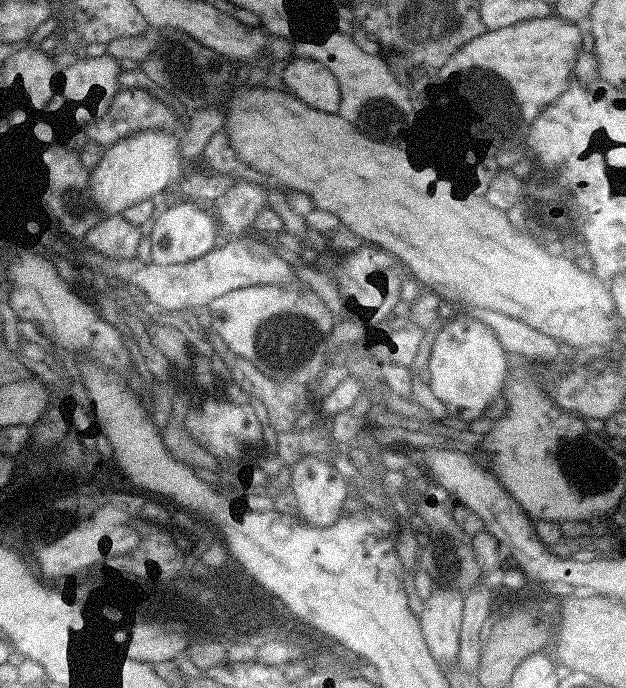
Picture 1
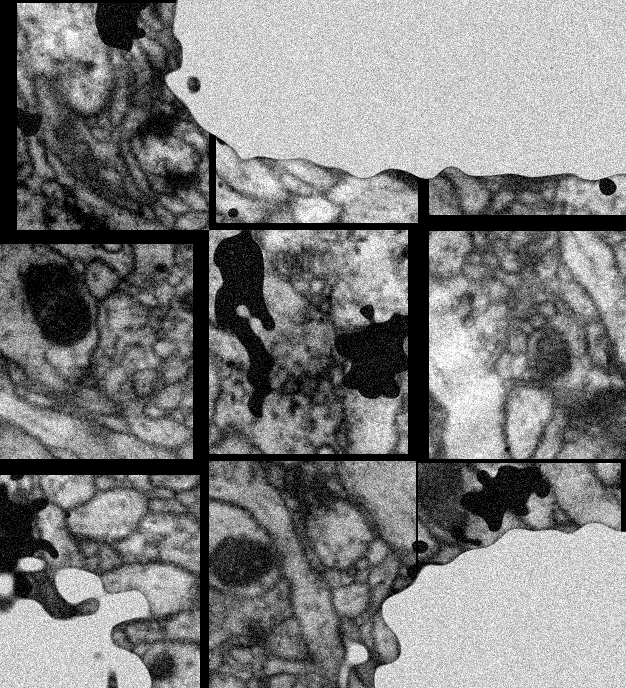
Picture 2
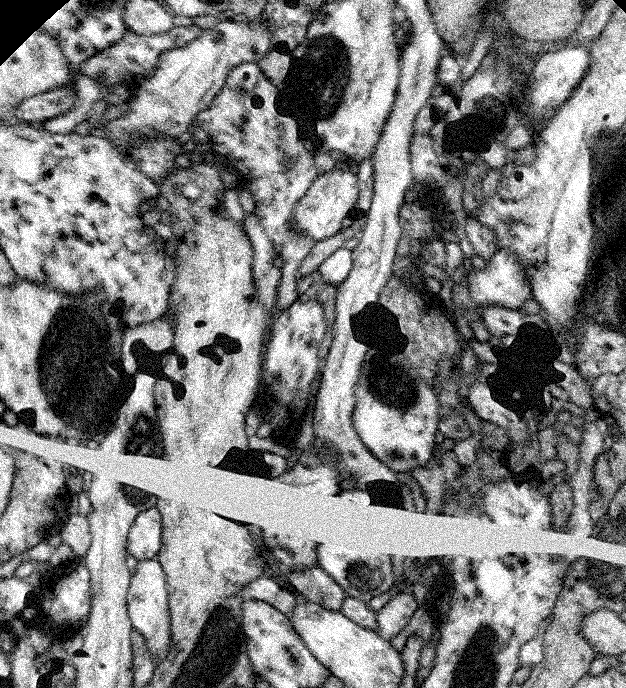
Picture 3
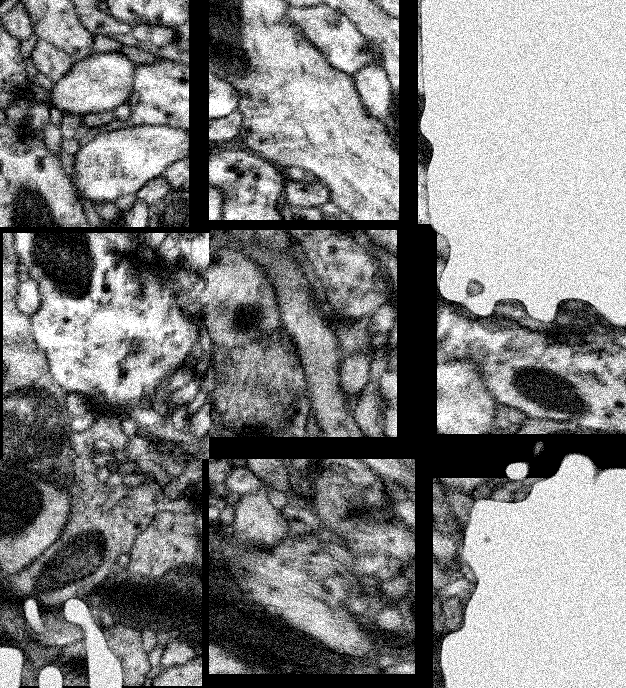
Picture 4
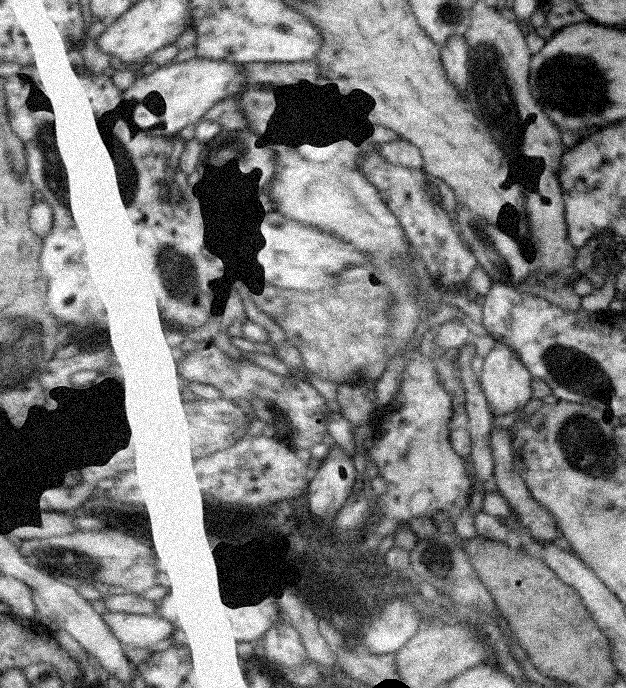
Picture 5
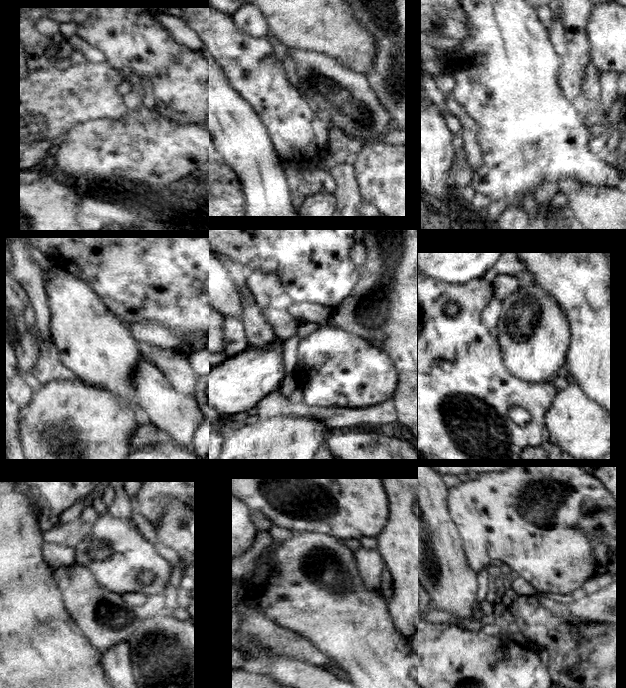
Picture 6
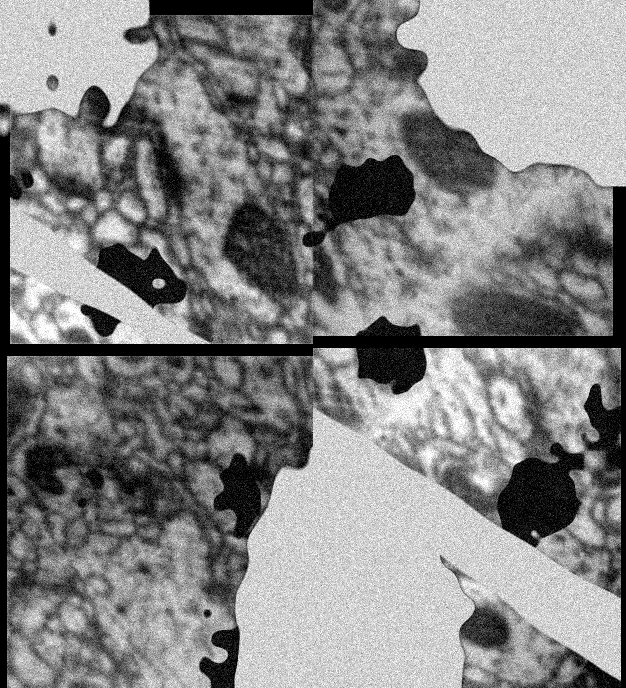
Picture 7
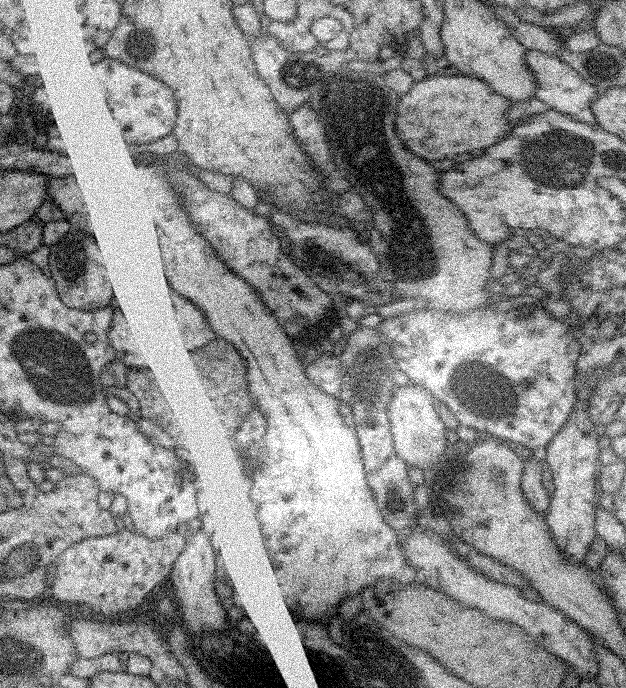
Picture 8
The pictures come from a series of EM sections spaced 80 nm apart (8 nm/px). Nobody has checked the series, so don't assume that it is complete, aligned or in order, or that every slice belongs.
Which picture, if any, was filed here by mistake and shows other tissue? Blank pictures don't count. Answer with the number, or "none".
7

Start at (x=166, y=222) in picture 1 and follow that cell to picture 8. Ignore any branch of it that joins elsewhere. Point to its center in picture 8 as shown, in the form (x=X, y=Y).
(x=83, y=271)

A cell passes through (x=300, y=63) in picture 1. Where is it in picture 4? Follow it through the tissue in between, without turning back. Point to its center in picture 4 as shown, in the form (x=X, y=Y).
(x=372, y=82)

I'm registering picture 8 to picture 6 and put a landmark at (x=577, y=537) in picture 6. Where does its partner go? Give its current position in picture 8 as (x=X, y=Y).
(x=615, y=192)

